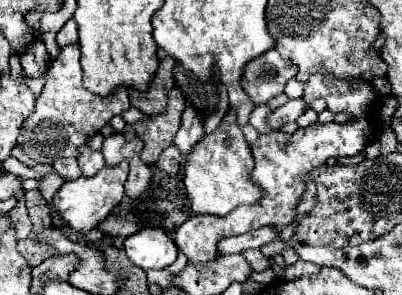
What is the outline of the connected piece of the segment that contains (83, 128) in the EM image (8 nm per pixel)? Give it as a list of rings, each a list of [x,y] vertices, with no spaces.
[[[70,43],[60,47],[58,59],[54,59],[46,71],[46,85],[36,99],[36,111],[24,121],[26,135],[20,139],[26,147],[26,155],[36,163],[52,163],[56,157],[78,157],[78,147],[86,143],[86,137],[100,131],[114,115],[122,115],[130,107],[126,87],[120,87],[108,97],[98,97],[84,89],[80,69],[80,45]]]

